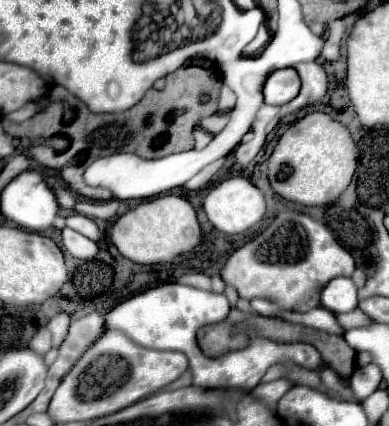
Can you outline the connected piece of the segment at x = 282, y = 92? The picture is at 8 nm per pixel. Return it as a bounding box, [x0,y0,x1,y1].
[264,69,300,105]

